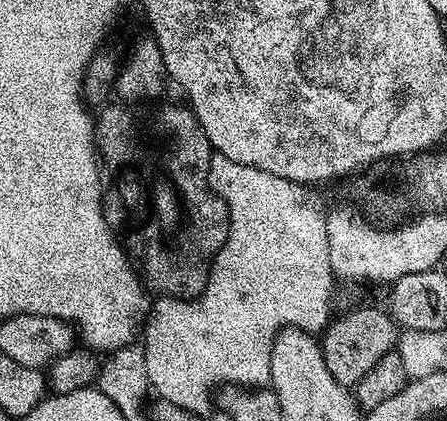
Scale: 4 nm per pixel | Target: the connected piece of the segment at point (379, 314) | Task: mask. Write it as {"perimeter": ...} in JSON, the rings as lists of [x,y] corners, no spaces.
{"perimeter":[[[363,306],[338,318],[339,315],[328,322],[321,334],[325,368],[333,372],[337,384],[354,388],[386,353],[398,347],[401,327],[386,309],[378,310],[375,306]]]}

